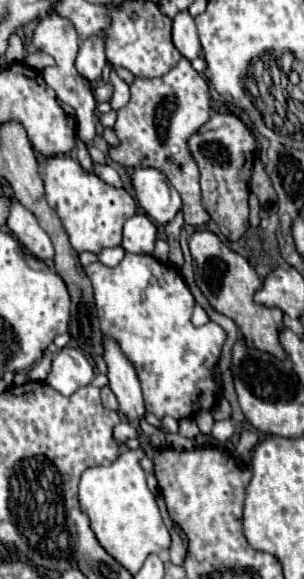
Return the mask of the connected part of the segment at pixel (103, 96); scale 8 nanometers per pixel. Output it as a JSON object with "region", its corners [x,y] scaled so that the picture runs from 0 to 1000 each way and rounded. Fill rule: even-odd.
{"region":[[[332,143],[309,157],[309,168],[322,178],[359,176],[368,162],[372,150],[362,143]]]}

